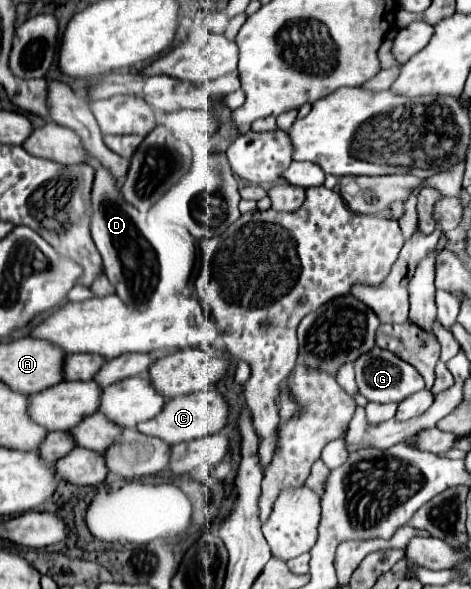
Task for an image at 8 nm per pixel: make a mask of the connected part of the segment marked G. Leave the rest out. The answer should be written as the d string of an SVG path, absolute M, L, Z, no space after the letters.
M371 348L367 354L361 354L355 360L355 382L359 388L359 394L363 394L369 402L401 402L403 398L419 392L425 388L423 378L419 372L413 370L411 364L403 362L399 356L395 356L389 350L383 348Z

